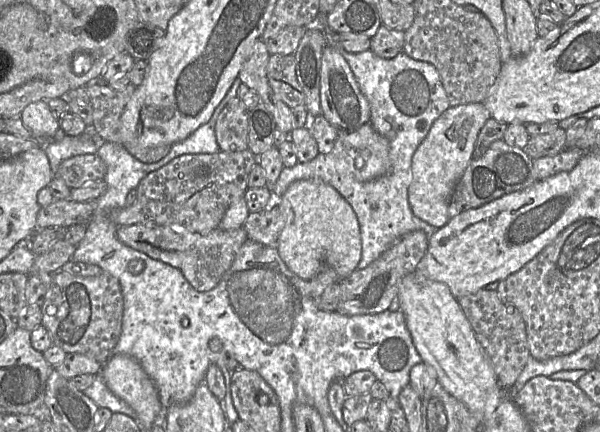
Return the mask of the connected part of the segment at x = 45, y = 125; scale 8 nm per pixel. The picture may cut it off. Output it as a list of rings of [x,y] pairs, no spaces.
[[[37,101],[27,105],[20,119],[39,140],[53,140],[60,132],[58,119],[52,114],[47,101]]]

